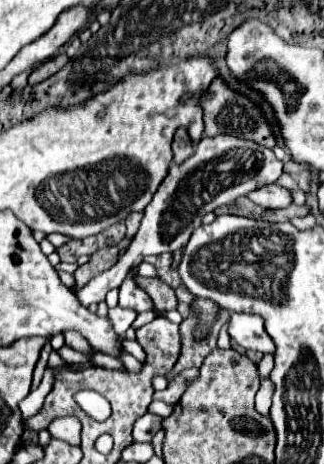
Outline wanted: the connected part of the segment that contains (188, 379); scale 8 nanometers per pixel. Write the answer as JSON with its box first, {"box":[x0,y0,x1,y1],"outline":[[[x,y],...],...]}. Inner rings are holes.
{"box":[153,368,197,404],"outline":[[[197,368],[183,370],[183,372],[181,372],[179,376],[175,376],[175,378],[173,378],[173,382],[167,386],[167,388],[169,388],[167,392],[163,390],[163,392],[161,392],[161,396],[157,396],[159,392],[155,392],[155,396],[153,396],[153,398],[155,398],[155,400],[163,400],[163,402],[171,402],[171,404],[175,404],[175,402],[183,396],[183,392],[191,386],[191,382],[195,380],[191,370],[197,370]]]}

